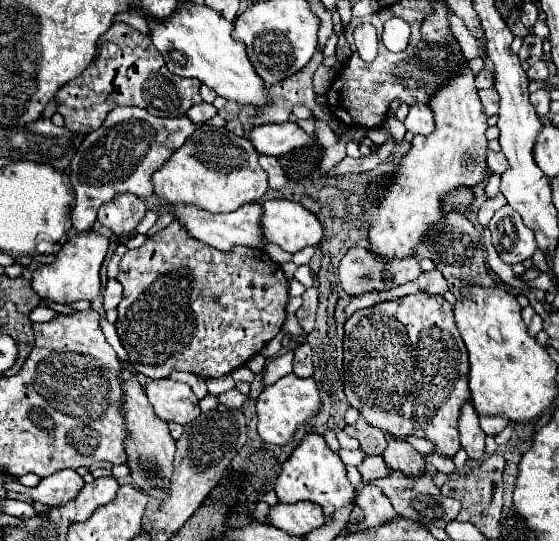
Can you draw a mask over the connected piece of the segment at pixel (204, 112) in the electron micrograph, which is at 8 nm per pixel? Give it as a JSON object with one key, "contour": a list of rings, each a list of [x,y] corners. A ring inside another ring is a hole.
{"contour":[[[200,103],[200,105],[192,107],[186,115],[198,125],[198,123],[206,123],[206,121],[210,121],[216,113],[218,113],[218,109],[216,109],[214,105],[210,105],[210,103]]]}

